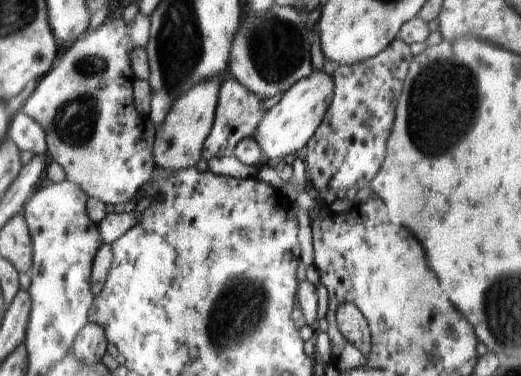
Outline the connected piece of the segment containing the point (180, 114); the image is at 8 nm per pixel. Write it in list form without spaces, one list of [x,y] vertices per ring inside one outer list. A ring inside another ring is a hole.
[[[209,79],[207,83],[199,83],[174,103],[163,127],[156,129],[154,162],[157,167],[175,173],[197,165],[202,158],[206,139],[210,137],[210,131],[213,129],[221,83],[220,79]]]

